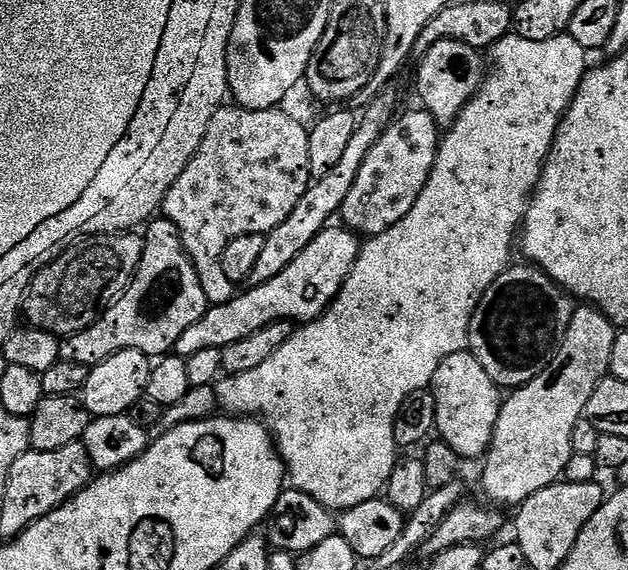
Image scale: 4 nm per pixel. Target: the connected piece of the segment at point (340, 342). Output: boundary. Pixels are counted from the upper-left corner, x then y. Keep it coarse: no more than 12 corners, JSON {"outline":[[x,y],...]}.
{"outline":[[489,49],[413,210],[224,413],[336,513],[467,348],[589,70]]}

